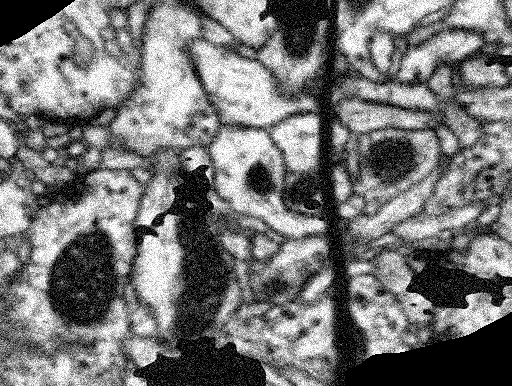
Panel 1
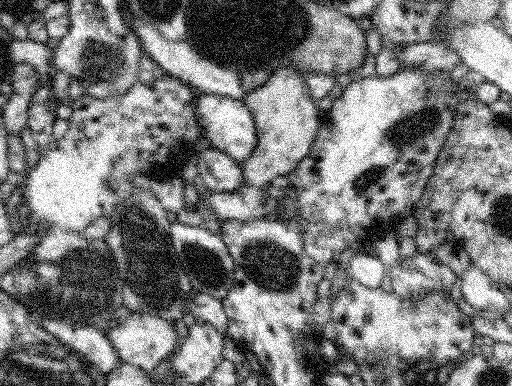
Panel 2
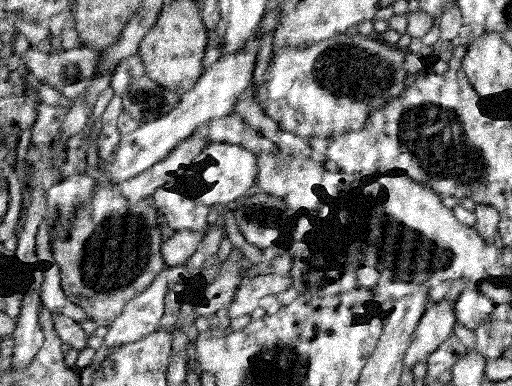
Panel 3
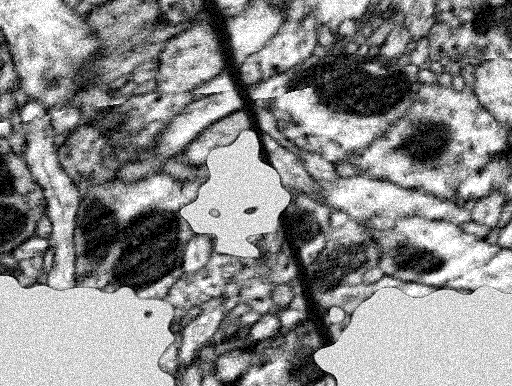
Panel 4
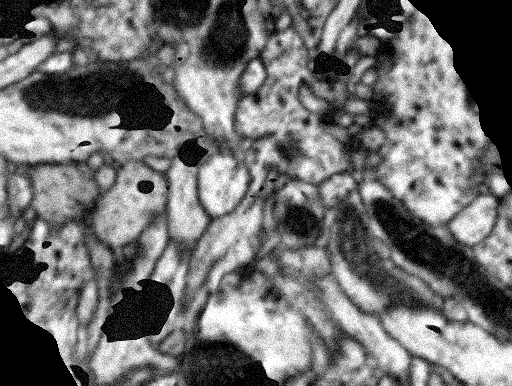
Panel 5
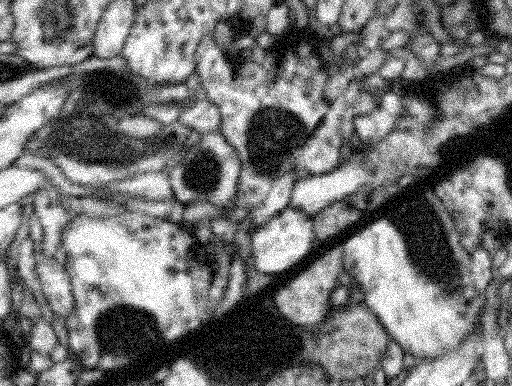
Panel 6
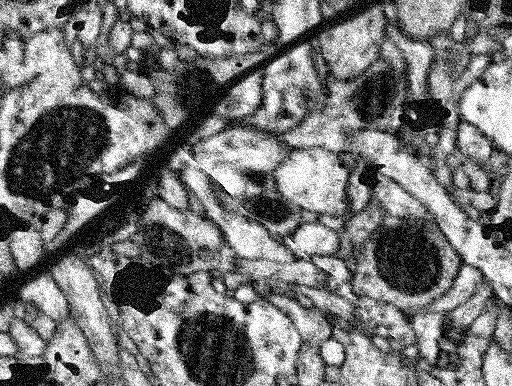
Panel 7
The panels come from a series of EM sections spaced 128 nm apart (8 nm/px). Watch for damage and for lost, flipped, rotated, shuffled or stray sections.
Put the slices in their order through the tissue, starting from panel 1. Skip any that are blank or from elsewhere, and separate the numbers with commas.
1, 7, 3, 4, 5, 6, 2

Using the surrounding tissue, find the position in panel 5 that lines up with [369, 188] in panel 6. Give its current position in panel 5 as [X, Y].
[211, 104]

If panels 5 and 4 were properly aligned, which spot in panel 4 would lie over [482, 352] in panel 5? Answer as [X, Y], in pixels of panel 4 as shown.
[511, 287]

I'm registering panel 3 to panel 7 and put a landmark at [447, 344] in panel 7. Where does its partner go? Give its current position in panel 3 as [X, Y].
[73, 340]

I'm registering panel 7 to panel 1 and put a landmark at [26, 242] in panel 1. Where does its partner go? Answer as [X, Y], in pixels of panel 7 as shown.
[30, 85]

